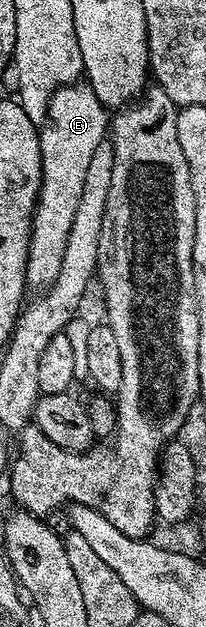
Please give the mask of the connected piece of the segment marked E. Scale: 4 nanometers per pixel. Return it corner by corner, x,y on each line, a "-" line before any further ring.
83,81
61,86
48,101
48,115
39,127
42,152
42,184
32,213
32,231
28,241
26,286
29,291
48,289
58,268
62,268
62,252
66,252
66,236
74,224
74,212
82,200
86,171
98,144
106,141
110,130
110,114
98,96

